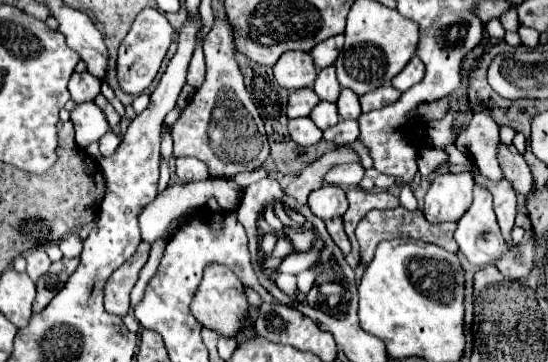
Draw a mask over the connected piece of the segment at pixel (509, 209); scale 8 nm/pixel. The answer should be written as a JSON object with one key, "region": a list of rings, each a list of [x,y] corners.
{"region":[[[479,175],[475,181],[481,183],[481,185],[485,185],[491,191],[491,195],[493,195],[493,207],[495,207],[497,221],[499,221],[501,233],[505,237],[507,249],[515,249],[517,245],[511,241],[511,231],[513,231],[513,225],[515,225],[517,207],[515,207],[515,191],[513,191],[511,183],[507,179],[499,181],[499,183],[493,183],[491,179],[485,179],[483,175]]]}

